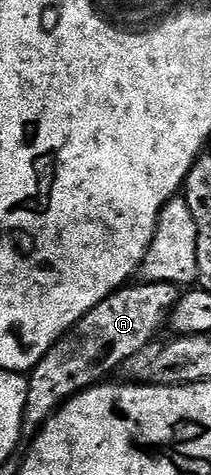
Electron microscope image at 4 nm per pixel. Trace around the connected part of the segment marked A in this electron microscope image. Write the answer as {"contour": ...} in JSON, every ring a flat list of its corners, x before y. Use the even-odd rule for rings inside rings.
{"contour":[[140,281,133,282,125,287,117,289,103,302,93,307,87,315,80,320,69,332,57,340,55,346,51,348,38,362,33,371,28,375,27,401,24,406,23,422,21,423,22,433,26,437,32,438,40,432,42,425,54,415,62,404,76,396,78,392,92,387,102,381,105,374,115,372,127,358,141,350,160,333,158,332,163,324,168,323,172,317,173,308,181,297,180,287,176,284,163,283,161,281]]}

